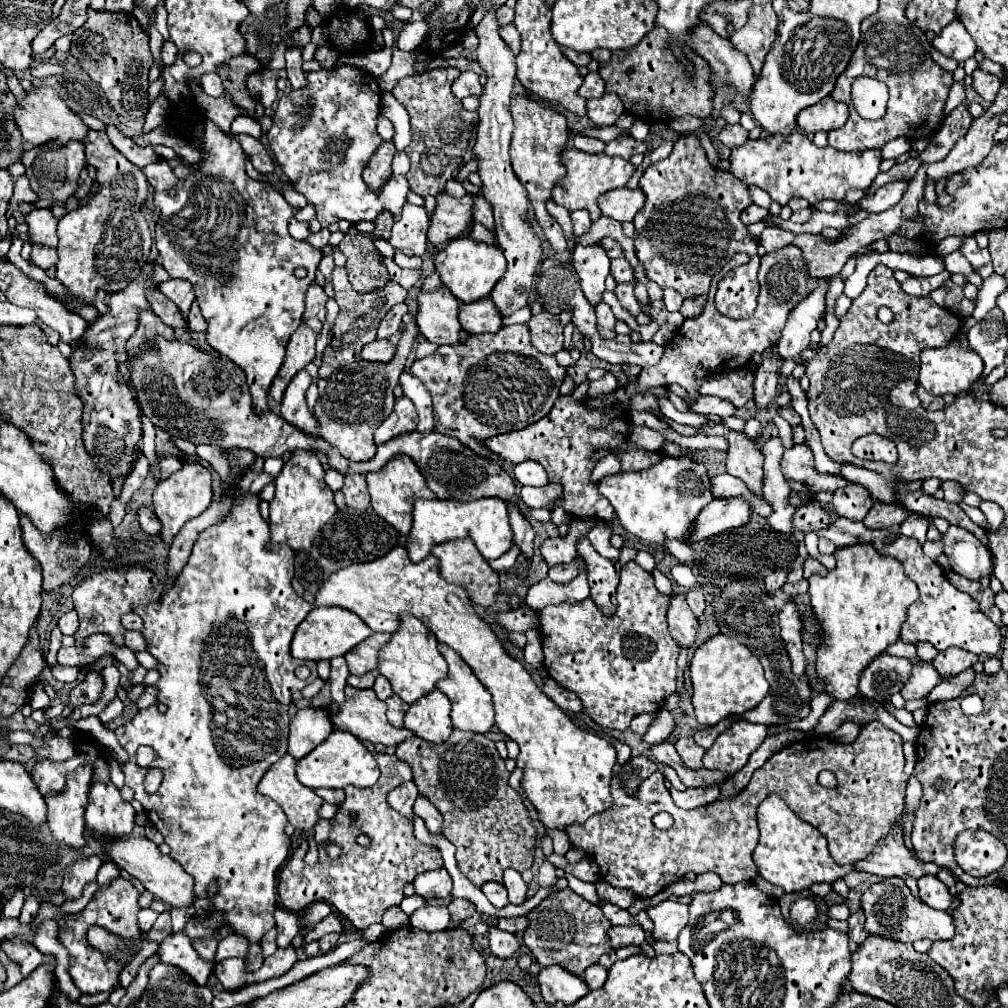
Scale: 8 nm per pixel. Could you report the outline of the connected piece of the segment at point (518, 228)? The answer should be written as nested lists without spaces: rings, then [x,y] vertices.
[[[496,8],[490,10],[484,20],[476,26],[478,34],[478,64],[484,68],[488,82],[484,84],[482,96],[480,96],[480,108],[478,108],[478,138],[474,146],[474,154],[478,156],[480,164],[480,178],[482,178],[482,194],[494,208],[494,220],[496,220],[496,246],[502,250],[508,268],[506,274],[498,280],[498,284],[490,292],[490,300],[494,302],[500,316],[510,316],[516,310],[528,306],[530,288],[534,282],[534,270],[540,264],[540,240],[534,232],[534,228],[524,222],[524,216],[530,212],[530,200],[526,194],[526,188],[518,184],[518,178],[514,176],[514,170],[510,168],[510,136],[512,136],[512,120],[508,112],[508,104],[512,100],[512,88],[516,80],[516,64],[514,54],[502,44],[502,38],[498,36],[498,22],[496,22]]]

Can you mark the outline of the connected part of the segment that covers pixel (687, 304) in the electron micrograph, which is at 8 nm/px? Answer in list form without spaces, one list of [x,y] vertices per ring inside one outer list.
[[[698,296],[698,298],[688,298],[688,300],[684,300],[684,304],[682,304],[682,308],[680,308],[682,316],[684,316],[684,318],[698,316],[698,314],[702,312],[704,304],[706,304],[706,298],[708,298],[708,296]]]

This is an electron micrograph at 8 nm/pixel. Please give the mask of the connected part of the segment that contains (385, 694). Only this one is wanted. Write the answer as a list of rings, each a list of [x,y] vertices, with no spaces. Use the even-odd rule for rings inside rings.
[[[376,676],[376,682],[374,682],[374,692],[376,692],[376,696],[380,698],[380,700],[386,700],[386,698],[390,698],[394,692],[392,692],[392,688],[390,688],[390,682],[384,678],[384,676]]]

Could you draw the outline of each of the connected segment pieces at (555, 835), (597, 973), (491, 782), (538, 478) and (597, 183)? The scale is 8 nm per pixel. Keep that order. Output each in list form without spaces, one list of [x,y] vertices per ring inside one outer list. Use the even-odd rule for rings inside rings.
[[[548,829],[547,833],[549,836],[552,836],[552,840],[554,840],[554,852],[556,852],[556,854],[562,854],[562,856],[564,856],[572,846],[567,833],[562,830]]]
[[[594,964],[584,972],[584,982],[588,984],[590,990],[596,990],[596,988],[602,988],[602,984],[606,982],[606,976],[608,976],[608,970],[602,968],[600,964]]]
[[[454,730],[444,744],[428,744],[412,736],[396,748],[396,756],[412,766],[418,790],[442,814],[442,834],[456,846],[458,868],[472,884],[502,882],[506,868],[524,872],[532,866],[536,832],[522,796],[508,786],[510,772],[490,738]]]
[[[520,462],[514,468],[514,476],[522,486],[546,486],[550,482],[546,470],[538,462]]]
[[[564,148],[560,158],[562,158],[562,164],[566,168],[566,176],[554,186],[552,200],[558,206],[568,208],[570,212],[578,210],[578,208],[586,208],[590,212],[592,222],[600,218],[596,198],[602,192],[608,192],[614,188],[624,188],[632,176],[632,172],[634,172],[634,166],[628,160],[618,158],[618,156],[606,156],[604,152],[602,154],[588,154],[588,152],[576,150],[576,148]]]

